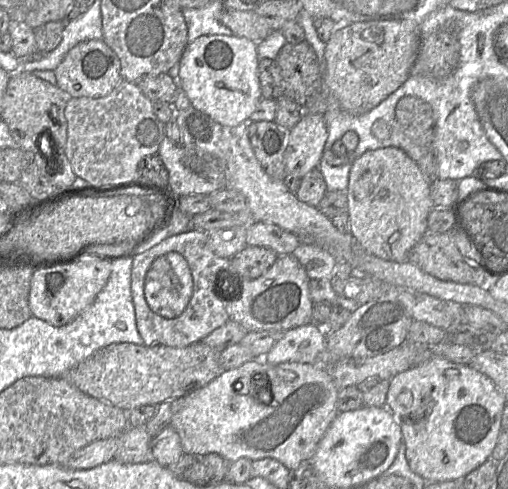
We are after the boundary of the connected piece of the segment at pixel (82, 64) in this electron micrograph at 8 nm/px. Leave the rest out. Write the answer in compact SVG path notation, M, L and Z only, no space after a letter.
M88 40L75 45L53 71L57 86L73 98L98 98L108 95L122 80L121 62L103 40Z

